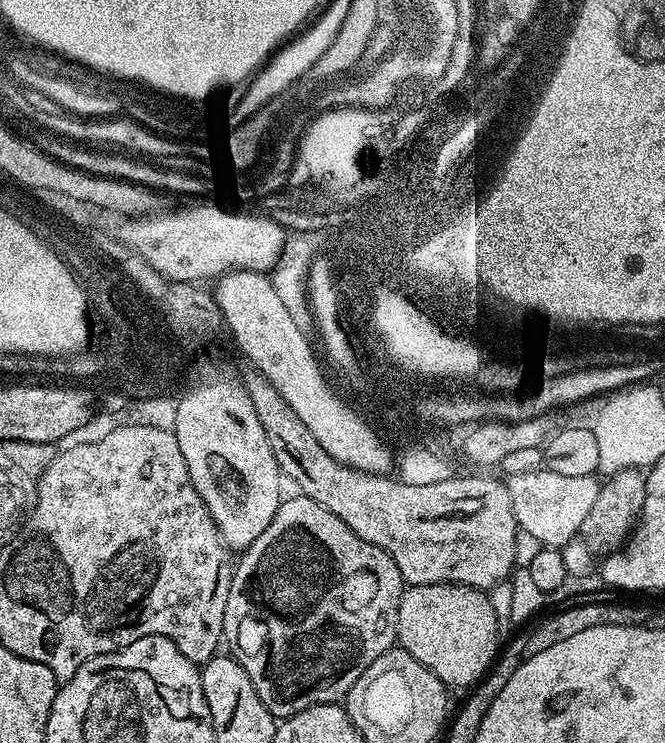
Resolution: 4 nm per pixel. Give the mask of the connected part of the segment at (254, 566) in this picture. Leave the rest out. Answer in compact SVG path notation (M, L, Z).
M299 494L293 496L293 500L285 499L278 506L274 518L270 518L270 526L266 526L266 530L262 530L262 534L258 534L258 538L254 538L250 547L239 553L237 560L240 561L237 564L235 561L232 568L232 581L228 584L228 597L223 609L223 643L226 648L228 644L227 651L232 659L242 666L242 670L246 670L246 674L250 678L254 690L258 690L258 698L262 698L266 710L270 710L270 714L277 718L293 716L310 706L335 704L343 701L354 686L354 682L358 682L358 678L362 678L366 666L370 666L370 662L377 660L381 654L388 652L397 643L398 606L406 587L398 566L394 566L394 558L390 558L390 554L386 554L386 550L358 538L358 534L354 534L354 530L350 530L350 526L346 526L346 522L342 522L342 518L330 514L330 510L326 510L326 506L318 506L318 502L314 502L308 496Z

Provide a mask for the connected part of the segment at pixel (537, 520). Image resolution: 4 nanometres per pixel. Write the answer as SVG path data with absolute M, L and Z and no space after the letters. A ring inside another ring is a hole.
M546 466L532 473L508 476L506 485L510 496L510 506L514 506L517 529L523 535L525 532L526 535L533 536L537 540L535 542L537 545L563 549L564 544L570 543L572 539L574 541L577 539L582 522L586 522L586 514L590 514L590 506L594 506L594 502L598 502L598 494L602 484L601 481L598 482L596 479L595 475L569 478L566 474L552 472Z

